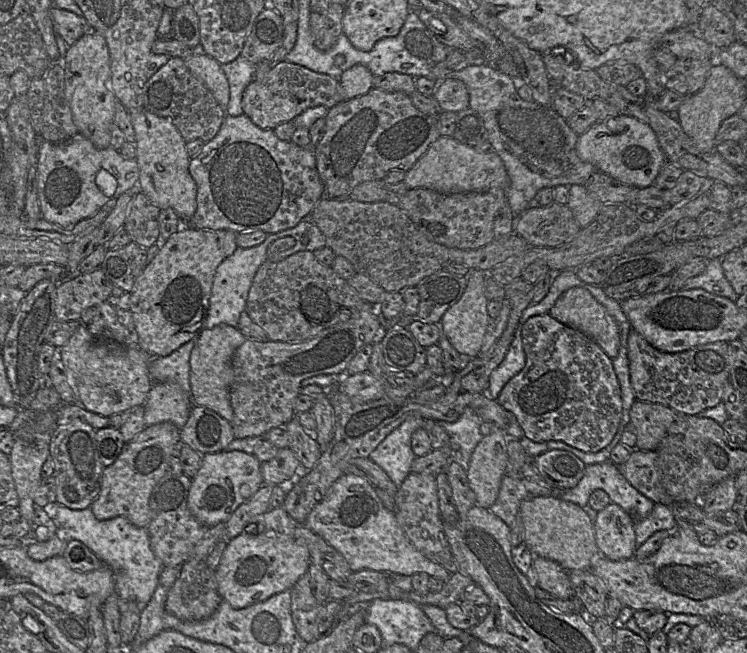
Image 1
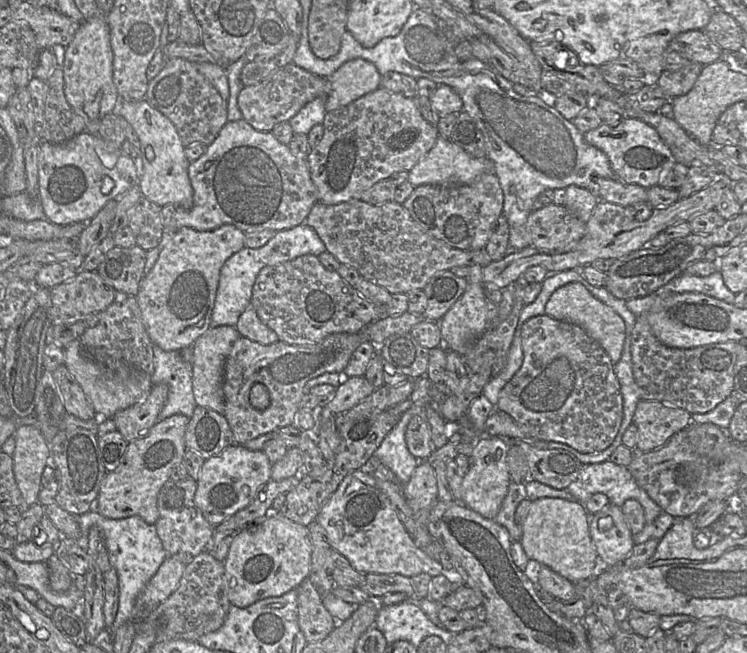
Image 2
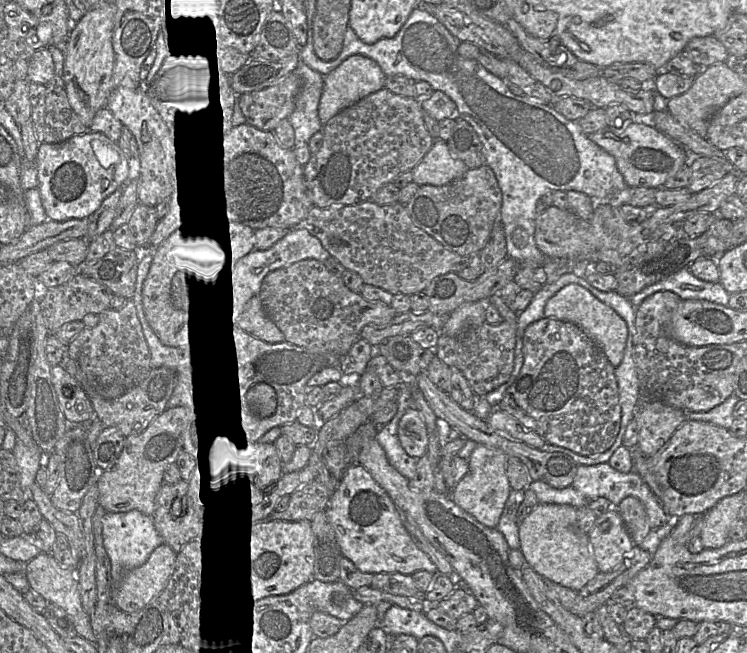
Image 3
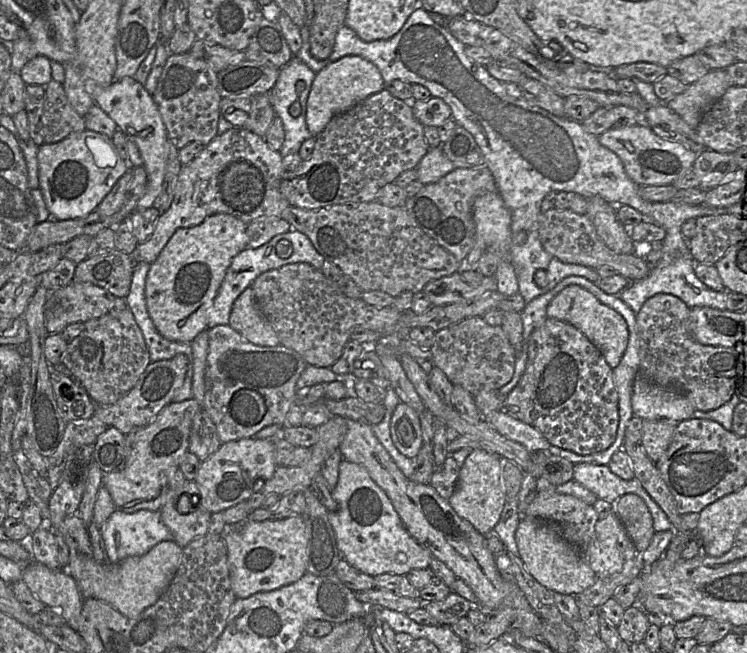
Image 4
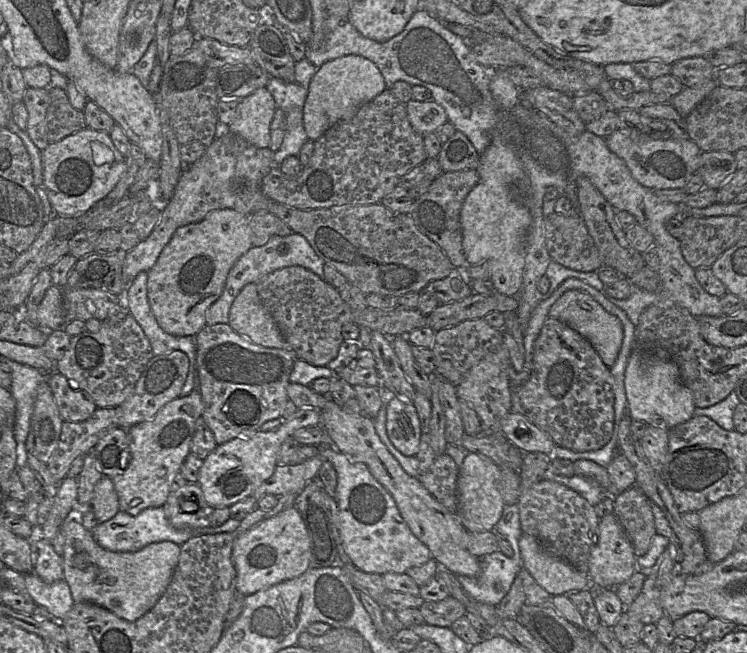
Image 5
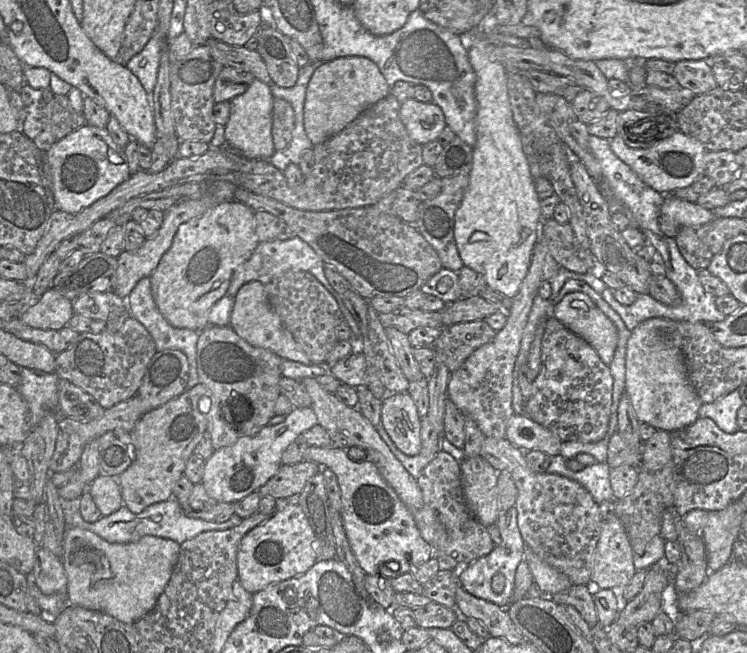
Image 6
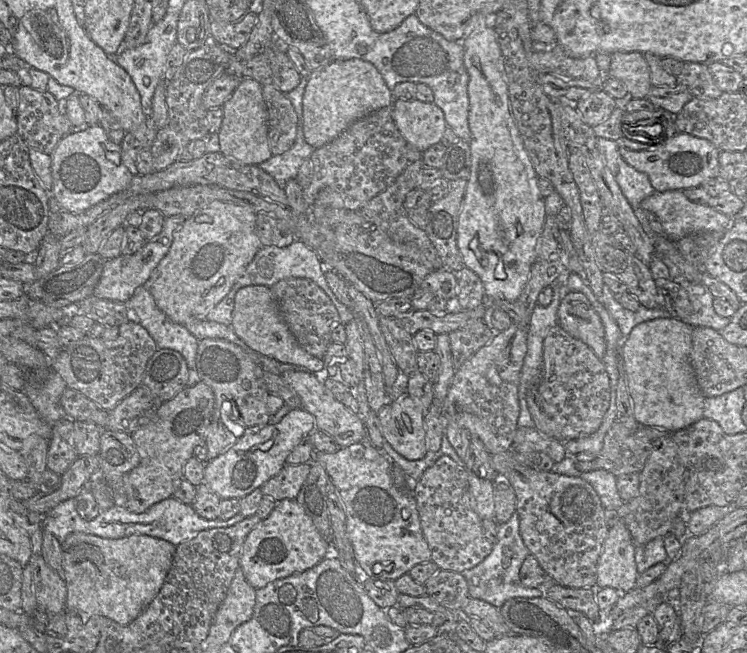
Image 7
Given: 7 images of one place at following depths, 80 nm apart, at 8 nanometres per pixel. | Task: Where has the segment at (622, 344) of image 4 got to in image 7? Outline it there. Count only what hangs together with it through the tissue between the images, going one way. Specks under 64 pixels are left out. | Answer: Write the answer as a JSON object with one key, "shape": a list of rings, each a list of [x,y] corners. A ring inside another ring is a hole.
{"shape":[[[568,291],[560,301],[557,316],[559,325],[566,332],[584,342],[599,359],[604,358],[604,325],[586,296],[578,291]]]}

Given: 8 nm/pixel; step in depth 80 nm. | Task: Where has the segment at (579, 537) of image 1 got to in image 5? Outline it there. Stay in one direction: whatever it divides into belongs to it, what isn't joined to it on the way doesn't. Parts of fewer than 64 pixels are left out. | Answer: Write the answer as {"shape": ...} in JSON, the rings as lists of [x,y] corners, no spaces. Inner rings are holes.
{"shape":[[[523,533],[519,539],[523,567],[533,576],[535,581],[552,596],[567,595],[591,587],[588,573],[581,572],[558,556],[548,552],[532,535]]]}

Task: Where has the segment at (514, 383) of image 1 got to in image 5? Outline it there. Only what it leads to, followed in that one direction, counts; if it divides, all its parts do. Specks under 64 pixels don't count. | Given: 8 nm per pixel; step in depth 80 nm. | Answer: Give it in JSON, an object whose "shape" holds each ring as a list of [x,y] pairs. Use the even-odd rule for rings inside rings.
{"shape":[[[548,317],[534,342],[532,371],[520,386],[511,392],[511,411],[528,418],[549,434],[557,446],[576,452],[603,448],[612,438],[615,420],[613,377],[591,343],[567,324]]]}

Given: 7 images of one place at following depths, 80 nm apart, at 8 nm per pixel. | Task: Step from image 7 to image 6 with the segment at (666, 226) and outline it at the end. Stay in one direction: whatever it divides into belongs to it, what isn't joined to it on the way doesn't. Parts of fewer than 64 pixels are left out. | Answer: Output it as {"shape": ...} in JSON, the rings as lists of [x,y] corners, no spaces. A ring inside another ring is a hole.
{"shape":[[[665,195],[661,214],[673,219],[679,227],[703,225],[716,218],[711,210],[673,195]]]}

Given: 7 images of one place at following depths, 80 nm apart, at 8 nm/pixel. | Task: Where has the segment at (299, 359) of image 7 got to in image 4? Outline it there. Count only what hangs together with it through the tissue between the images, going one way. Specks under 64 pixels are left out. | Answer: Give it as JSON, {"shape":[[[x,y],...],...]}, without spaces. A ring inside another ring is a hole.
{"shape":[[[252,287],[246,288],[234,302],[229,326],[255,345],[280,345],[277,333],[257,304]]]}

